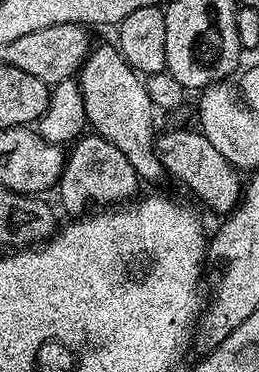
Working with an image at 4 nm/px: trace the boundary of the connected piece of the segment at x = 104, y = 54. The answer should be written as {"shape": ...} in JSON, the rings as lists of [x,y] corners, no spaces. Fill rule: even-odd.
{"shape":[[[96,46],[79,68],[77,78],[85,97],[85,113],[90,130],[117,145],[117,149],[129,157],[129,165],[133,165],[140,180],[164,178],[165,172],[155,151],[157,108],[149,97],[146,82],[123,58],[118,46]]]}

